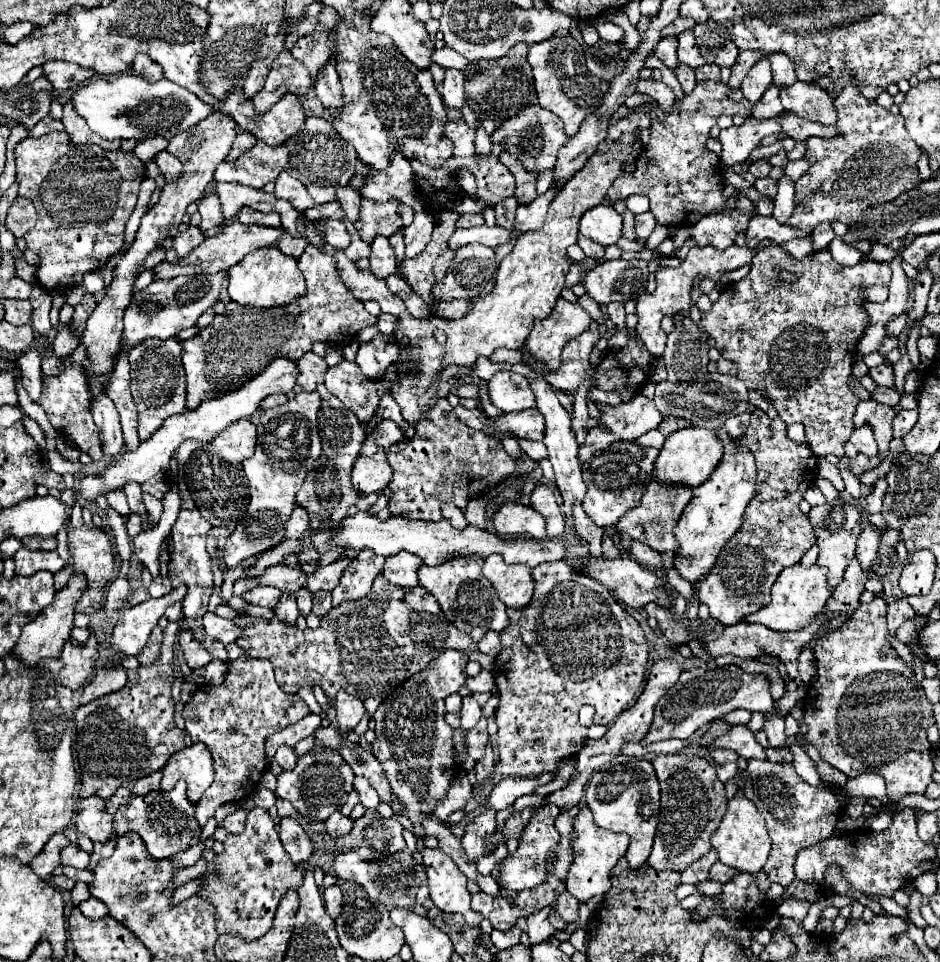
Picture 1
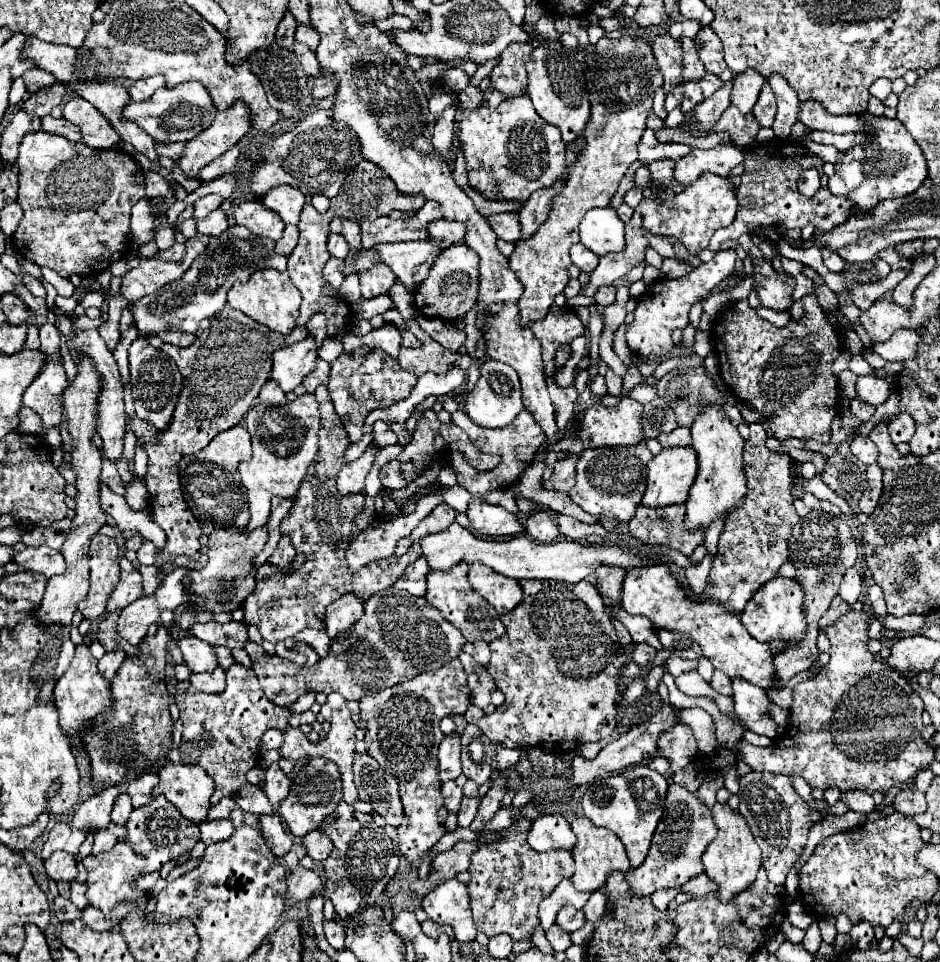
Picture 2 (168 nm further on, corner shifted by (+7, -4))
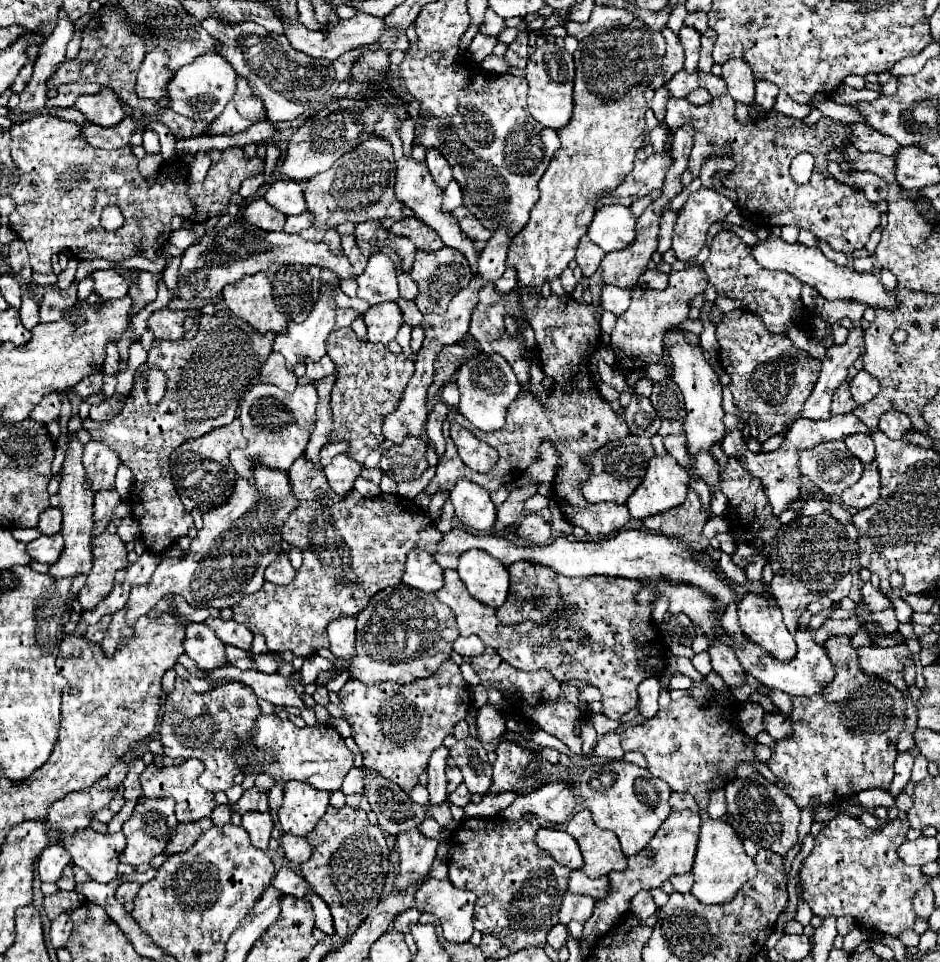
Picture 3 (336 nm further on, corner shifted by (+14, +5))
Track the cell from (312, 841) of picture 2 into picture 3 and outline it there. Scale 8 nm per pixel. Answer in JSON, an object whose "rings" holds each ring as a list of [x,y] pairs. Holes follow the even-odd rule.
{"rings":[[[284,834],[280,838],[280,848],[284,852],[284,858],[294,864],[302,864],[310,858],[310,844],[306,844],[306,838],[302,836]]]}

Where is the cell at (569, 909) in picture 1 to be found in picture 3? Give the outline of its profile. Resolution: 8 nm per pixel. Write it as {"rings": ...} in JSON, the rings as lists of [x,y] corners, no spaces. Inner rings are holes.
{"rings":[[[566,894],[564,896],[564,902],[562,902],[562,908],[560,908],[560,924],[568,924],[572,920],[578,920],[578,922],[586,922],[592,912],[596,908],[596,900],[592,896],[584,896],[584,894]]]}

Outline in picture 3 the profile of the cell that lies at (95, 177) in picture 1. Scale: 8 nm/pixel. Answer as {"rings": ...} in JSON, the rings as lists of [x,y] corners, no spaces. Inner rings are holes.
{"rings":[[[38,114],[26,122],[14,124],[10,128],[10,138],[12,160],[20,170],[20,182],[10,194],[16,202],[16,210],[10,214],[10,228],[26,242],[30,266],[34,272],[40,274],[52,274],[50,258],[52,254],[60,254],[62,248],[68,248],[70,254],[78,260],[104,258],[122,262],[132,256],[144,256],[154,262],[168,242],[168,236],[172,232],[170,222],[174,216],[184,216],[186,220],[208,220],[210,216],[228,214],[232,194],[240,190],[242,180],[260,174],[264,168],[264,160],[260,156],[248,158],[244,154],[244,148],[226,148],[220,160],[210,166],[202,184],[194,184],[188,180],[188,168],[182,162],[164,162],[154,178],[144,178],[138,172],[138,158],[132,154],[130,146],[124,146],[120,150],[94,148],[84,140],[80,128],[74,122],[58,120],[52,114]],[[106,206],[118,206],[122,210],[122,228],[106,232],[100,226],[100,214]]]}

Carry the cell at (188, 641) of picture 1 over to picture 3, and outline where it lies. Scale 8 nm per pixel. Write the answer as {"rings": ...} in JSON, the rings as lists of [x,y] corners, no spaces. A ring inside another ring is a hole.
{"rings":[[[190,624],[186,628],[184,648],[186,654],[198,664],[198,668],[206,672],[212,672],[228,664],[224,650],[226,644],[222,644],[222,640],[216,638],[216,634],[206,624]]]}

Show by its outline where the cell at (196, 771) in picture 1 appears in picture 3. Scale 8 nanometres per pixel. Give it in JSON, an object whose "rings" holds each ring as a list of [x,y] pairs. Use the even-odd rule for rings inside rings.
{"rings":[[[186,760],[180,766],[168,766],[158,770],[156,766],[146,766],[146,770],[140,776],[142,790],[146,798],[174,798],[176,800],[176,818],[180,822],[196,822],[202,818],[210,818],[212,810],[216,808],[214,792],[202,788],[198,784],[198,776],[204,772],[204,764],[200,760]]]}

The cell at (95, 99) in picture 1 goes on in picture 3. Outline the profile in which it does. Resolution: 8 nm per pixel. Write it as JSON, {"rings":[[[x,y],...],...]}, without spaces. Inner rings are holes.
{"rings":[[[204,52],[192,64],[182,66],[176,72],[174,80],[168,84],[166,98],[170,102],[170,110],[188,116],[192,120],[214,122],[236,92],[236,78],[238,78],[236,70],[224,56],[220,56],[218,52]]]}

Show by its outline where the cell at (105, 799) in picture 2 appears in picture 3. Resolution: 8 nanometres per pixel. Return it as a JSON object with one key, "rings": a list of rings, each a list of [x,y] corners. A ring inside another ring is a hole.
{"rings":[[[120,758],[120,760],[112,766],[112,770],[106,774],[110,788],[114,788],[114,790],[116,790],[116,788],[122,784],[122,780],[126,778],[126,772],[128,772],[128,764]]]}

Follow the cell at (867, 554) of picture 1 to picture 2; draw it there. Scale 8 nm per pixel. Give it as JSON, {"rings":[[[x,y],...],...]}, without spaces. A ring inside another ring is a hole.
{"rings":[[[849,567],[843,575],[843,581],[841,581],[841,589],[839,589],[839,595],[849,601],[849,603],[855,603],[861,595],[861,577],[859,577],[859,571],[857,567]]]}

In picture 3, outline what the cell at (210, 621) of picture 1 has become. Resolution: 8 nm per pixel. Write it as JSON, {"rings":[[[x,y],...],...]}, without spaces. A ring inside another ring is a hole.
{"rings":[[[208,618],[206,624],[216,632],[216,636],[224,644],[230,644],[230,646],[236,646],[236,648],[242,648],[242,650],[250,650],[254,634],[246,626],[242,626],[242,624],[234,622],[234,620],[224,622],[220,618]]]}

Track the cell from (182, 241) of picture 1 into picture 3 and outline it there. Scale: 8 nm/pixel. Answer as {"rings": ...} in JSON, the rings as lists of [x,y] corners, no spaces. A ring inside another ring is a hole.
{"rings":[[[172,258],[172,262],[164,270],[164,284],[170,290],[176,290],[176,286],[178,286],[178,264],[180,264],[180,258]]]}

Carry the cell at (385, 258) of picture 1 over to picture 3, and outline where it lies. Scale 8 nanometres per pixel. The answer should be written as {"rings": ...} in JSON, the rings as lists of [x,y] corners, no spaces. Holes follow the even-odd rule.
{"rings":[[[386,254],[370,256],[364,274],[358,276],[356,282],[358,282],[358,298],[366,300],[370,306],[398,300],[396,268],[390,256]]]}

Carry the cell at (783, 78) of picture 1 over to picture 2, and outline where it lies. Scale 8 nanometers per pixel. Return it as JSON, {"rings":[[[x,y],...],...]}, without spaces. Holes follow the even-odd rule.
{"rings":[[[771,73],[767,77],[767,83],[771,85],[771,89],[777,97],[777,117],[773,123],[773,131],[777,137],[785,139],[785,137],[789,137],[793,123],[797,121],[799,99],[797,99],[797,93],[787,83],[787,79],[781,77],[779,73]]]}

